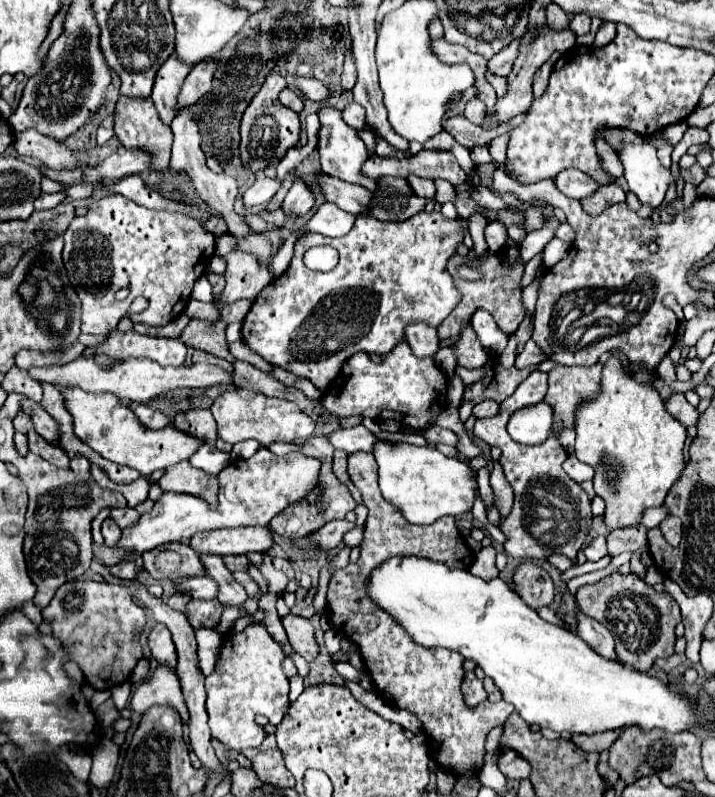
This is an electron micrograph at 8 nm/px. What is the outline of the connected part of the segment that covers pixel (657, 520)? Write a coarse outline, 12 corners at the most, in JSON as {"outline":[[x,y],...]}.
{"outline":[[665,506],[649,508],[641,524],[659,526],[667,516]]}

